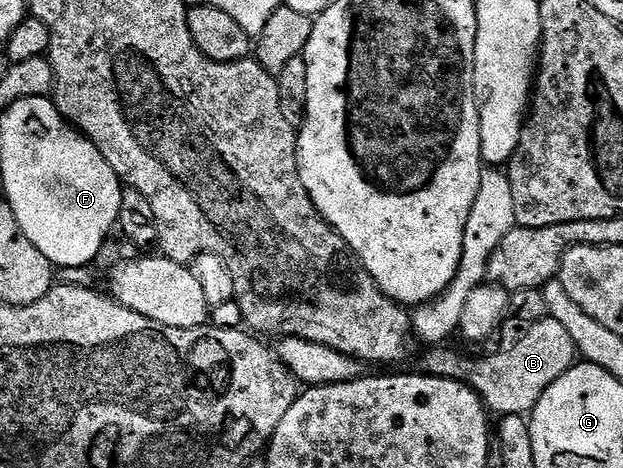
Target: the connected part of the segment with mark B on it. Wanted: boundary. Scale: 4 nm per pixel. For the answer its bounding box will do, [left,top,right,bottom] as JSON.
[422,317,577,416]

